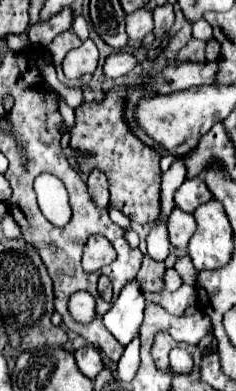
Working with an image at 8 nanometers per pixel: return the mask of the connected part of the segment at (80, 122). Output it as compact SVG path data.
M115 86L103 96L103 100L83 102L75 108L75 124L71 128L69 148L79 154L79 170L89 174L91 170L101 170L107 174L111 184L111 204L137 224L153 222L161 212L159 188L161 188L161 154L155 148L143 144L127 126L125 120L125 98L129 86Z

